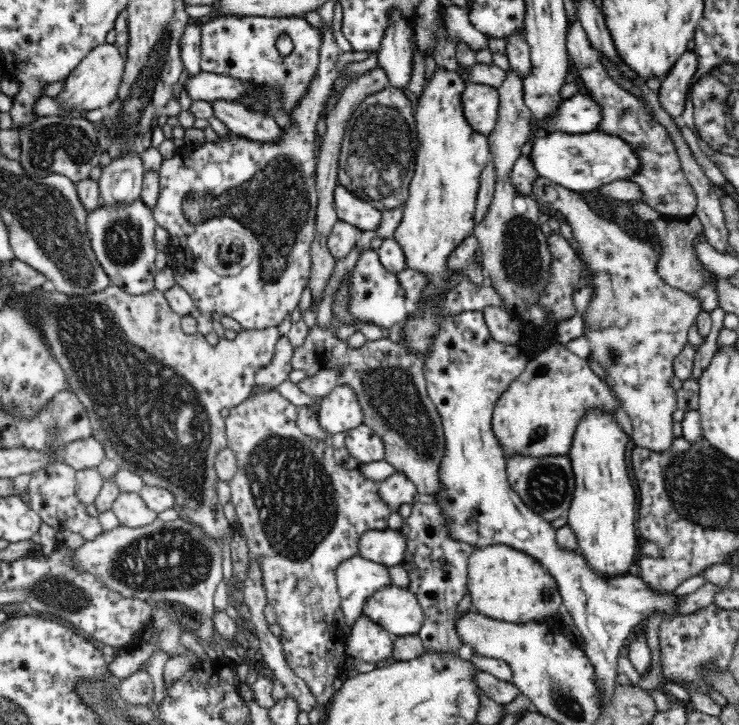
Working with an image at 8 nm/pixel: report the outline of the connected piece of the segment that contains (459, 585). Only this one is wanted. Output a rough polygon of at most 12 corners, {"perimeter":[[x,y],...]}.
{"perimeter":[[436,503],[413,504],[400,566],[424,613],[425,651],[468,654],[455,629],[474,546]]}

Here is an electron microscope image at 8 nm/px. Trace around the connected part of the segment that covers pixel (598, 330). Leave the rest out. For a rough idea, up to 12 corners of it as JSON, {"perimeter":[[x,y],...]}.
{"perimeter":[[536,176],[596,290],[592,357],[636,447],[669,451],[675,359],[703,311],[659,252]]}

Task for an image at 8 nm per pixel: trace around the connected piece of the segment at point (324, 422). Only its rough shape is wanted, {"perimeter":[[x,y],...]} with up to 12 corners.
{"perimeter":[[348,385],[334,387],[316,413],[330,438],[363,423]]}

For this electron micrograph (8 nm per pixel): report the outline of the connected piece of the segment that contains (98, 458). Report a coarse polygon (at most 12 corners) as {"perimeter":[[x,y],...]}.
{"perimeter":[[90,436],[69,442],[55,454],[77,471],[96,468],[105,458]]}

